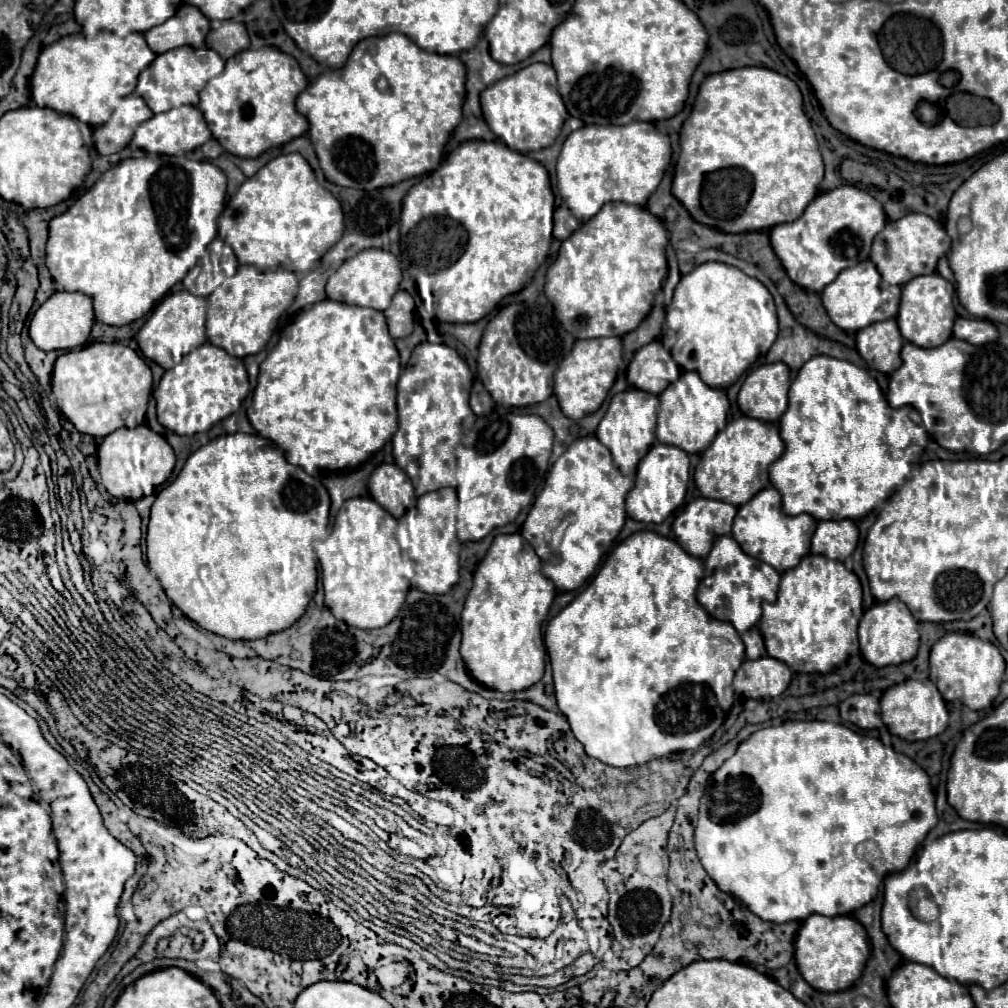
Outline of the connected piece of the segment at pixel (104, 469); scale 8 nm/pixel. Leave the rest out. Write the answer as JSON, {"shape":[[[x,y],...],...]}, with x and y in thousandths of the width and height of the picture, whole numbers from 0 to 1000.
{"shape":[[[137,422],[133,426],[115,426],[107,434],[103,434],[97,441],[97,463],[101,471],[101,479],[111,493],[123,493],[129,497],[153,490],[154,484],[161,481],[173,465],[175,453],[169,439],[153,430],[145,422]]]}

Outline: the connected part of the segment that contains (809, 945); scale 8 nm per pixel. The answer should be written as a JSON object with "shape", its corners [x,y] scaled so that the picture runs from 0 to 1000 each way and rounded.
{"shape":[[[806,908],[796,914],[790,930],[790,957],[794,967],[813,983],[837,983],[849,975],[861,953],[863,938],[859,922],[845,910]]]}

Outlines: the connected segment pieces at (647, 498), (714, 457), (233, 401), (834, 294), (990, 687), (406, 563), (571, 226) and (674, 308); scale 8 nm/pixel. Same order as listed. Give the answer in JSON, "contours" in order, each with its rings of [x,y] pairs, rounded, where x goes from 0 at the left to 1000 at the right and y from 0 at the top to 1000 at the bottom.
{"contours":[[[[649,439],[645,447],[639,451],[639,455],[633,459],[629,483],[621,491],[623,513],[627,513],[629,517],[639,517],[639,519],[657,519],[663,511],[667,511],[677,501],[683,473],[685,473],[683,451],[669,441]]],[[[734,414],[724,418],[696,449],[688,465],[688,479],[702,495],[712,495],[724,501],[742,499],[754,485],[762,483],[762,463],[776,451],[778,439],[772,432],[772,422],[748,414]]],[[[202,340],[190,350],[187,350],[179,362],[167,366],[161,372],[153,388],[157,418],[177,432],[192,432],[198,428],[206,428],[222,414],[236,408],[246,388],[248,378],[242,358],[226,352],[222,346],[210,340]]],[[[863,257],[843,267],[837,267],[823,283],[815,287],[815,303],[821,314],[837,328],[853,328],[857,326],[857,322],[865,322],[877,316],[887,316],[891,301],[893,301],[893,285],[877,283],[875,273],[871,271],[869,263]]],[[[938,628],[925,640],[923,646],[923,674],[929,678],[935,691],[938,695],[950,693],[966,705],[980,701],[988,693],[996,674],[996,662],[998,658],[990,642],[962,628]]],[[[367,493],[341,497],[331,515],[327,533],[312,541],[319,564],[321,598],[333,614],[355,624],[373,624],[393,612],[407,581],[413,583],[411,557],[405,553],[407,519],[413,507],[412,501],[399,513],[391,514]]],[[[556,203],[552,209],[550,209],[550,237],[554,239],[560,239],[565,235],[567,229],[573,227],[573,219],[567,215],[565,207],[562,203]]],[[[702,259],[671,283],[656,339],[677,366],[690,368],[700,382],[720,386],[766,344],[771,332],[770,303],[762,287],[732,265]]]]}

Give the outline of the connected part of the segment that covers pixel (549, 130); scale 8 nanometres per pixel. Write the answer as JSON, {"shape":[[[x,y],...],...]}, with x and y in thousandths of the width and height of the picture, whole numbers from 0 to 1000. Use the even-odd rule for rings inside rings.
{"shape":[[[528,63],[514,72],[484,84],[476,92],[478,114],[484,126],[510,150],[526,152],[546,146],[556,134],[558,122],[563,116],[560,100],[552,90],[552,70],[542,63]]]}

